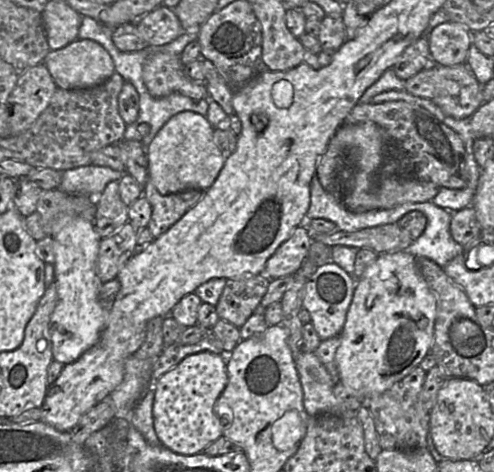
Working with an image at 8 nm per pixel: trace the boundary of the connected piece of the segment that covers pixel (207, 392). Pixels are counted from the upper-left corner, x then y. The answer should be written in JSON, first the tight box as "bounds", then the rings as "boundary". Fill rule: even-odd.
{"bounds":[153,351,228,456],"boundary":[[[202,351],[186,356],[154,382],[153,426],[160,443],[184,456],[201,453],[222,435],[216,403],[228,382],[226,355]]]}

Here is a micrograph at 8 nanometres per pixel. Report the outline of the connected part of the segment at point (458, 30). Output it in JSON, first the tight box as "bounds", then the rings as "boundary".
{"bounds":[428,22,472,66],"boundary":[[[456,22],[436,26],[428,36],[431,64],[455,66],[466,62],[472,33]]]}

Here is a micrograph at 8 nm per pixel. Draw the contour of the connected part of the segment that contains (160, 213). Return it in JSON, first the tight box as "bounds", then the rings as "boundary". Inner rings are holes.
{"bounds":[143,180,202,239],"boundary":[[[151,180],[143,187],[143,196],[151,205],[151,219],[147,225],[154,239],[165,233],[190,208],[202,198],[200,190],[186,190],[175,194],[162,195]]]}

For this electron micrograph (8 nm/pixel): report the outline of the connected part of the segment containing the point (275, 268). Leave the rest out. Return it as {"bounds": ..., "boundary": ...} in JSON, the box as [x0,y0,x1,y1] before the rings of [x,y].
{"bounds":[264,225,313,279],"boundary":[[[304,225],[297,226],[268,259],[264,275],[276,279],[295,273],[304,263],[312,240],[313,235]]]}

